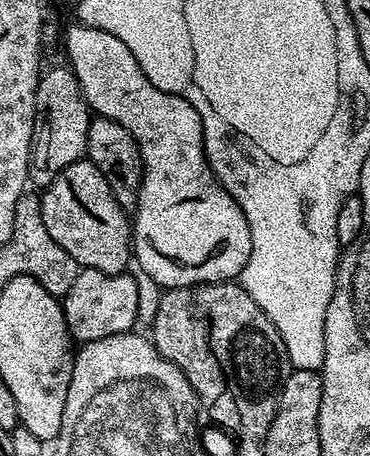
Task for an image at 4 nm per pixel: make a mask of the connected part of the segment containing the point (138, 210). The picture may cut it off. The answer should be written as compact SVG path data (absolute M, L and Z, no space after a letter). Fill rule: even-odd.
M74 22L66 32L66 56L91 113L120 122L120 126L132 134L142 155L142 184L138 188L138 203L132 212L132 256L136 264L162 290L237 281L252 254L252 234L244 210L240 210L232 194L224 190L206 160L200 114L196 114L184 98L156 90L156 86L148 82L144 70L140 70L140 62L132 58L132 50L128 50L120 38L104 30Z

